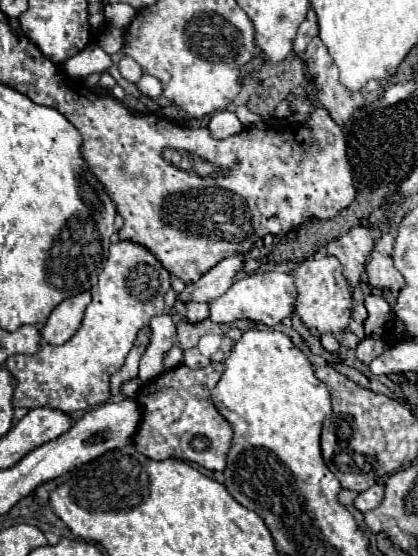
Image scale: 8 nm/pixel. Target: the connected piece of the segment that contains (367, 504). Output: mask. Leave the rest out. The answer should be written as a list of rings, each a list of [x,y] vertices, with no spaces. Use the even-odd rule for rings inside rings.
[[[373,485],[367,491],[359,493],[359,497],[355,499],[355,507],[365,513],[375,509],[381,503],[381,499],[383,499],[383,485]]]

